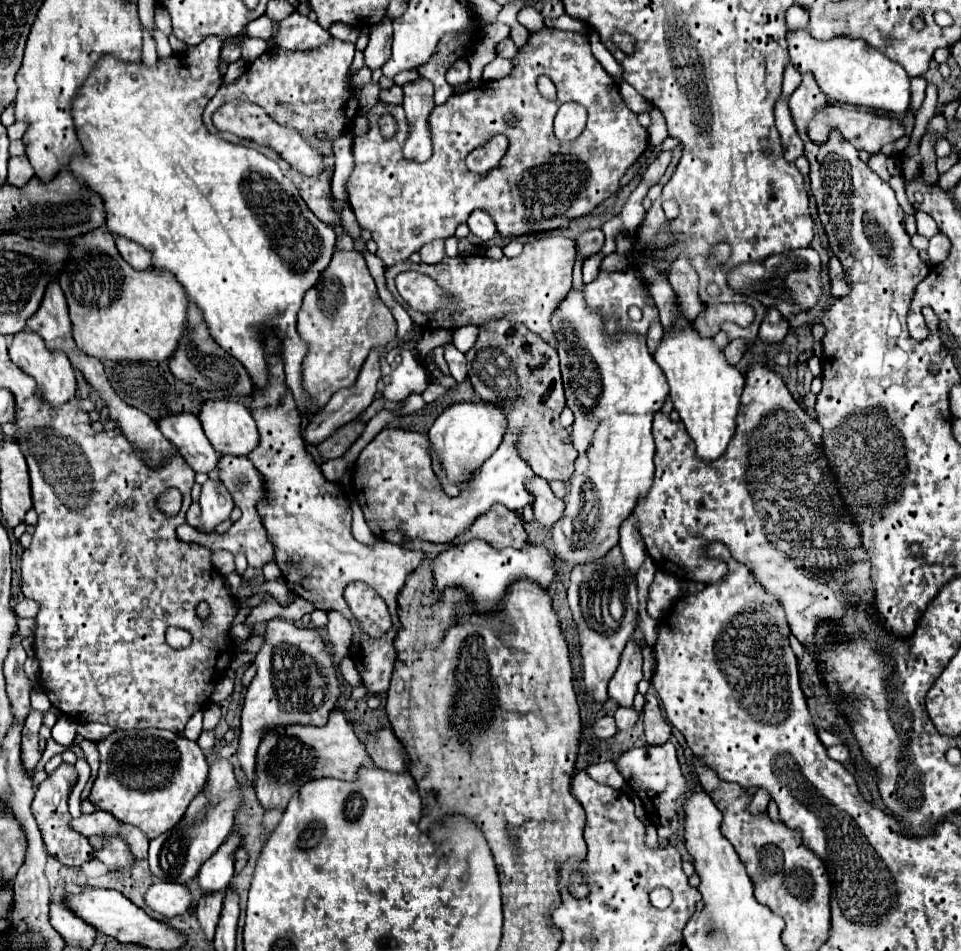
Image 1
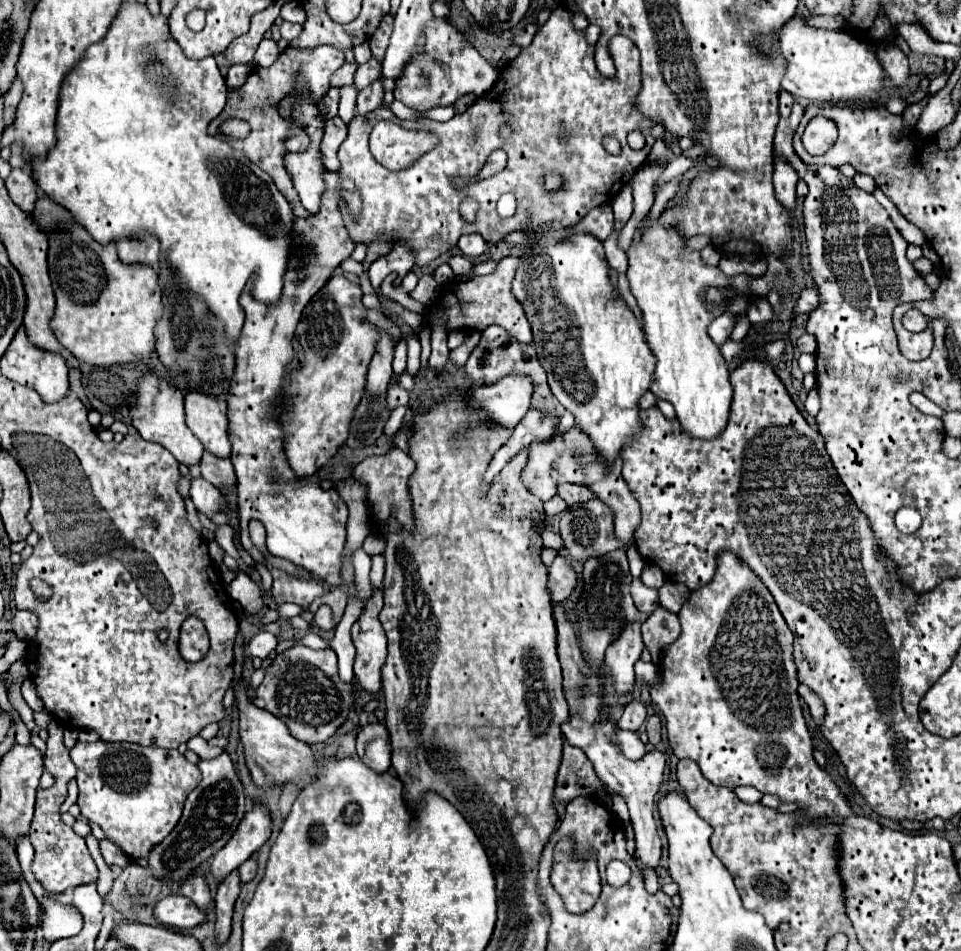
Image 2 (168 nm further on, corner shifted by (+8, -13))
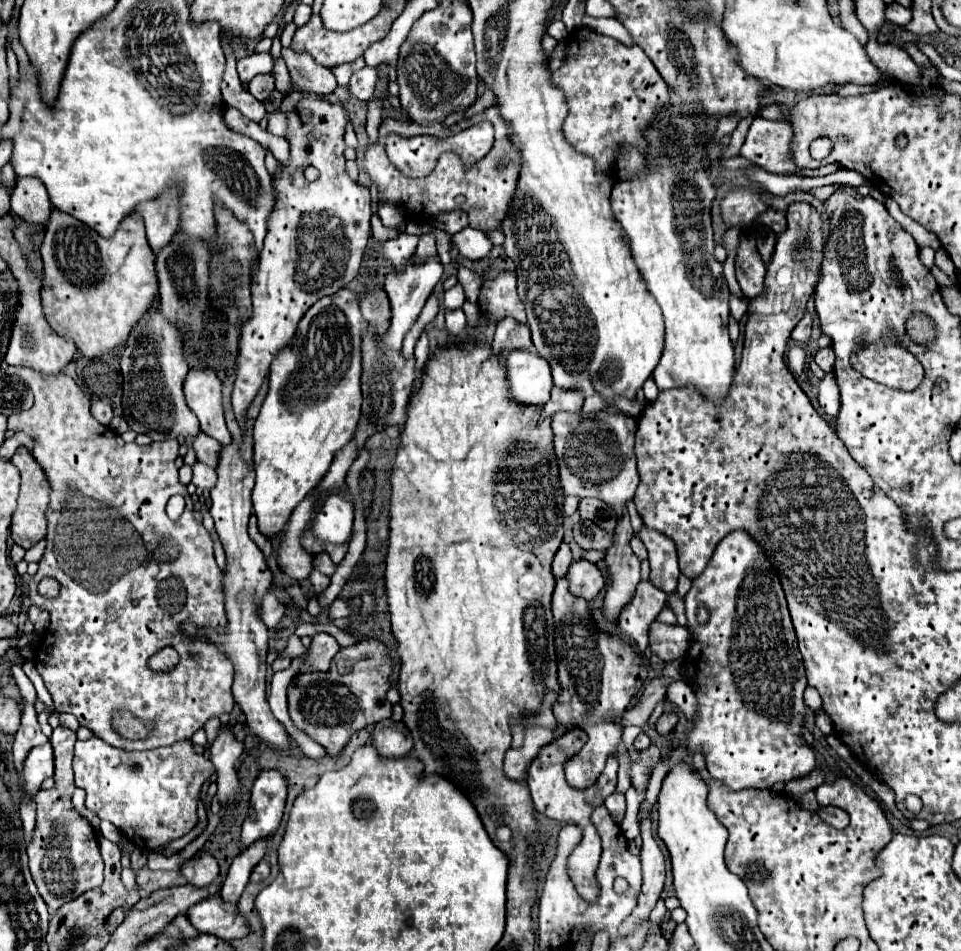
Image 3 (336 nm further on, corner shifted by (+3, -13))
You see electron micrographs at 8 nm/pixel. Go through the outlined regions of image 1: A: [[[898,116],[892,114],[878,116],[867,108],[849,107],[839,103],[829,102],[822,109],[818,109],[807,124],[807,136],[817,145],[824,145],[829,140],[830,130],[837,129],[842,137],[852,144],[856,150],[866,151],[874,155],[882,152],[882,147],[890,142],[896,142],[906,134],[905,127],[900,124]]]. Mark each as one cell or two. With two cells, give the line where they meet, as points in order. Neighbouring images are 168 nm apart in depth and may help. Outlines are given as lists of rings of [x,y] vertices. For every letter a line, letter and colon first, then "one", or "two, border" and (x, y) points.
A: one

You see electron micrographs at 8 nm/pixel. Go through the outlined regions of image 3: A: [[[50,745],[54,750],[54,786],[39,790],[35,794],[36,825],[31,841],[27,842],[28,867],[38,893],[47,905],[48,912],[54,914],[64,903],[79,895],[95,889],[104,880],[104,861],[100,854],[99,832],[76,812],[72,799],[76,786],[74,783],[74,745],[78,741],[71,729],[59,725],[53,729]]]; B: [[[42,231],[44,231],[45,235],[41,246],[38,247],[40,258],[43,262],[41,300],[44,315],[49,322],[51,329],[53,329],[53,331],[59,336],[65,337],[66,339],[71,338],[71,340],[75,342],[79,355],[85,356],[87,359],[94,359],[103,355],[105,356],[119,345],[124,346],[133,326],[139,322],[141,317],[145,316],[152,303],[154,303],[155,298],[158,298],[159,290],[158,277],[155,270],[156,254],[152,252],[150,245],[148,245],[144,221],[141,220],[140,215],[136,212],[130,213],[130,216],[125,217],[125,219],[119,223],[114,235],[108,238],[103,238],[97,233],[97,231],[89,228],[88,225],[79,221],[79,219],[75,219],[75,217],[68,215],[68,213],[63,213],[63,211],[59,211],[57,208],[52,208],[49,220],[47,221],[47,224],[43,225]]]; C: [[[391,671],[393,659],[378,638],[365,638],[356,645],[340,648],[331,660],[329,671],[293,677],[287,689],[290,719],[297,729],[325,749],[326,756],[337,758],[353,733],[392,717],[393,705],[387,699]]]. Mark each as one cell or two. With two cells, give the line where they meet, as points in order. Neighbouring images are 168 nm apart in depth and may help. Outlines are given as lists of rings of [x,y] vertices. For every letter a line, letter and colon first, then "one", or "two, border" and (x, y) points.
A: one
B: one
C: one

